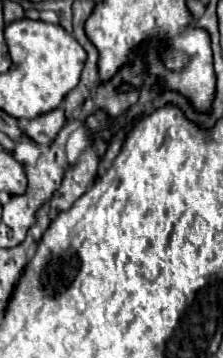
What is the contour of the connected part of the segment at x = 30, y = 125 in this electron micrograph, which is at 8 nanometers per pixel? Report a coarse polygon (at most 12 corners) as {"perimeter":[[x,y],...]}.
{"perimeter":[[55,108],[25,124],[25,134],[49,148],[65,126],[65,110]]}

